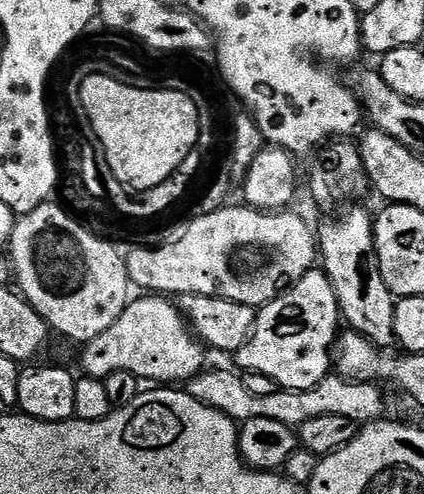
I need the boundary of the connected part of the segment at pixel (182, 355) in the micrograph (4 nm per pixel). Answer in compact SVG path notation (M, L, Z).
M138 297L126 305L124 312L116 320L116 324L108 328L108 332L100 332L100 336L81 347L81 373L88 378L104 380L112 376L112 372L127 370L140 380L146 381L147 378L150 384L189 383L207 365L207 351L203 343L190 329L182 311L169 297Z

